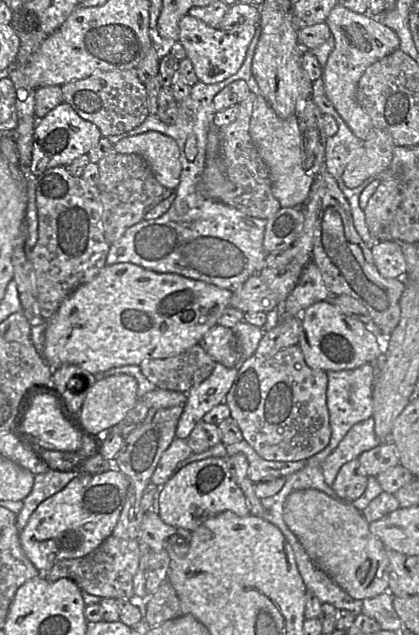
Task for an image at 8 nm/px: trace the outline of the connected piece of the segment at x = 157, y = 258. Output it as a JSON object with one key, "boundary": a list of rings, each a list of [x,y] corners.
{"boundary":[[[260,30],[256,32],[248,47],[243,65],[234,75],[222,82],[214,84],[204,84],[198,81],[191,87],[190,97],[196,103],[195,114],[191,109],[185,107],[185,105],[179,105],[179,114],[174,124],[165,124],[156,115],[149,115],[133,130],[106,137],[111,143],[115,144],[119,140],[128,136],[145,133],[147,131],[160,132],[176,141],[180,150],[180,162],[182,165],[180,182],[174,190],[175,198],[170,208],[159,218],[150,220],[144,219],[129,227],[121,238],[110,245],[109,252],[106,257],[107,265],[123,262],[133,263],[157,273],[179,274],[186,278],[203,281],[205,283],[227,289],[232,293],[239,289],[252,275],[258,274],[261,270],[265,257],[263,241],[267,220],[249,216],[240,210],[221,203],[219,200],[213,200],[204,196],[198,190],[200,177],[206,164],[207,135],[210,128],[214,126],[213,120],[216,110],[213,104],[213,99],[220,90],[235,80],[249,81],[254,79],[251,64],[259,37]]]}

